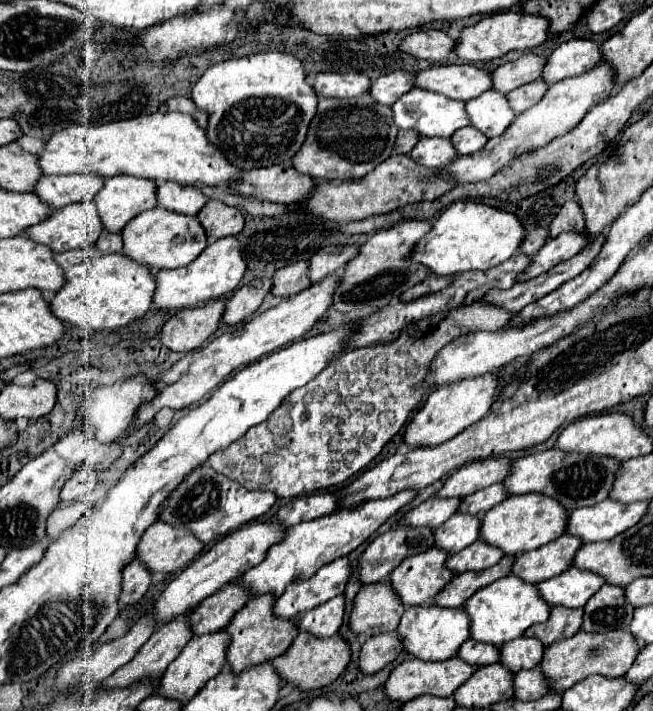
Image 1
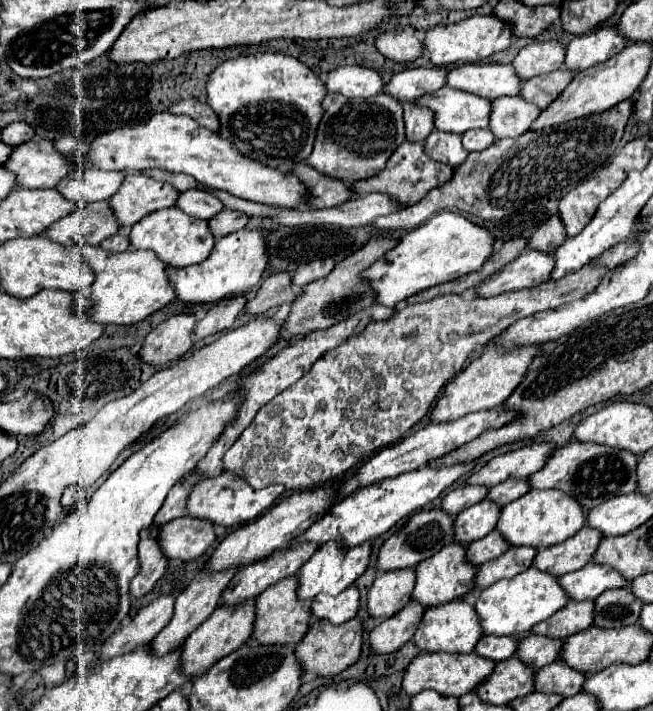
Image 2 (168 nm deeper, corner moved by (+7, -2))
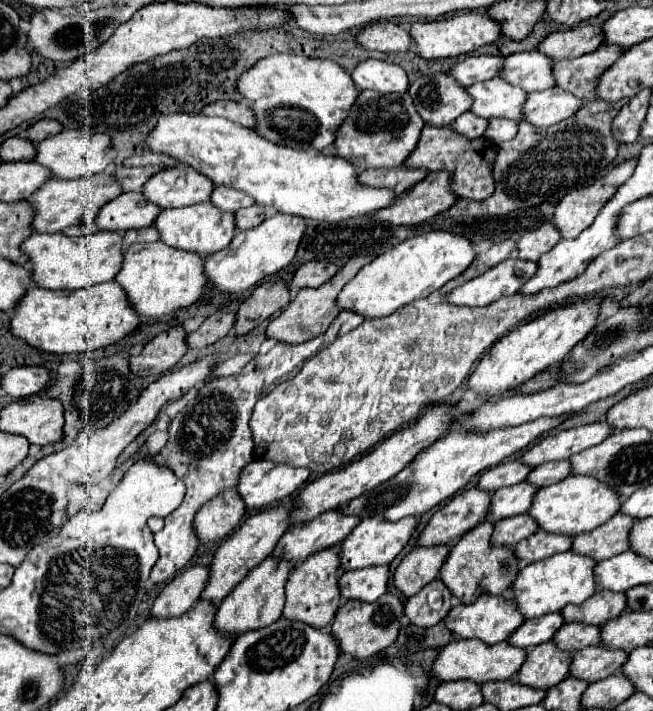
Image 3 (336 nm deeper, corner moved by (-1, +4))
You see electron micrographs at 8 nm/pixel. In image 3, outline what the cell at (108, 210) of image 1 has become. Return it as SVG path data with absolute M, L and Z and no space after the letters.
M179 166L153 174L143 186L143 196L147 202L165 210L205 202L209 200L213 186L215 184L197 170L189 166Z

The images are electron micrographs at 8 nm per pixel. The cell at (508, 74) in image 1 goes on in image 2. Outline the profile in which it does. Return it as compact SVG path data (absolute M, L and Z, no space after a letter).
M557 40L527 44L513 60L513 68L521 80L559 70L565 62L565 48L567 46Z

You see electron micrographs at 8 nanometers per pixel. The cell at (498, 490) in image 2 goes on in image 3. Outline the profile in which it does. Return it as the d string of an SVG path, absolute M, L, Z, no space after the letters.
M561 460L561 462L547 462L547 464L533 468L529 472L529 476L525 478L525 482L531 486L537 486L537 488L543 488L543 486L551 486L567 476L569 476L569 460Z

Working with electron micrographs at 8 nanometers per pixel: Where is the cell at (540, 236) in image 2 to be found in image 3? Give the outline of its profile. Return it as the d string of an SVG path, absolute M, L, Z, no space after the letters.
M545 222L541 228L523 234L517 242L517 258L537 262L543 254L547 254L561 240L561 232L555 224Z

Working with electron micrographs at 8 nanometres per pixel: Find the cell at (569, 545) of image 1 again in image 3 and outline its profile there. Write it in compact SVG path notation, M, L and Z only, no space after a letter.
M615 514L605 524L591 532L583 532L573 538L571 552L587 558L607 560L629 550L627 534L633 526L633 518L625 518L623 514Z

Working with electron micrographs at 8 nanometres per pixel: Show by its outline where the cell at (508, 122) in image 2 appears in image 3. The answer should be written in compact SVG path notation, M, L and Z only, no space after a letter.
M549 88L543 92L527 94L527 100L523 102L523 120L531 126L545 128L553 126L553 122L569 118L573 112L577 112L577 108L581 108L579 98L567 94L565 90Z

